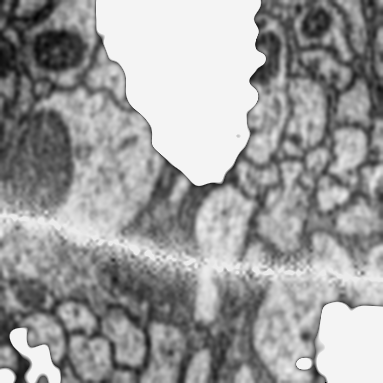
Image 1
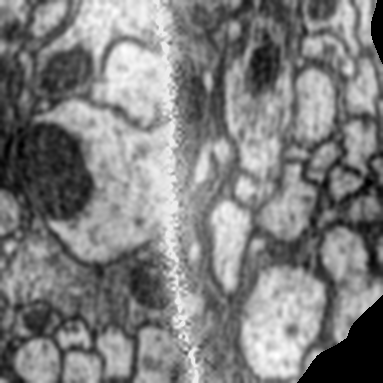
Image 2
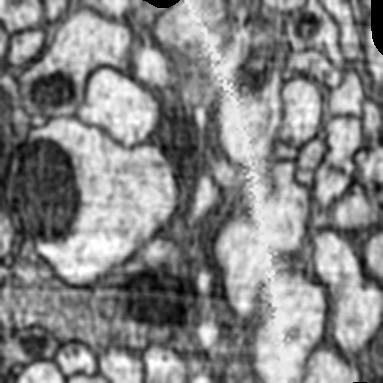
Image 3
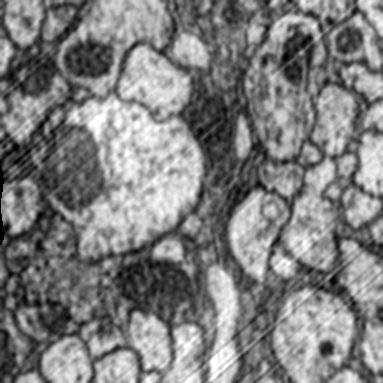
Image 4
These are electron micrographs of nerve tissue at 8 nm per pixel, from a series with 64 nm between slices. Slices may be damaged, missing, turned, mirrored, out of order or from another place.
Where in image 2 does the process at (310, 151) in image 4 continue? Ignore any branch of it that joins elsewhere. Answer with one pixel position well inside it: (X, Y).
(294, 154)

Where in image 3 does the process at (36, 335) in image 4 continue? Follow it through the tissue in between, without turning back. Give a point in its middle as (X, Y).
(27, 346)

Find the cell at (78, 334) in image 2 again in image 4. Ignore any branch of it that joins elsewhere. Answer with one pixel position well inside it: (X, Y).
(103, 337)

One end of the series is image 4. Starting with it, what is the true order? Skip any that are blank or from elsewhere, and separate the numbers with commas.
4, 1, 3, 2

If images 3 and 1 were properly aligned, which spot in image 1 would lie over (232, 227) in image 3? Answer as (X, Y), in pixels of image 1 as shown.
(217, 197)

